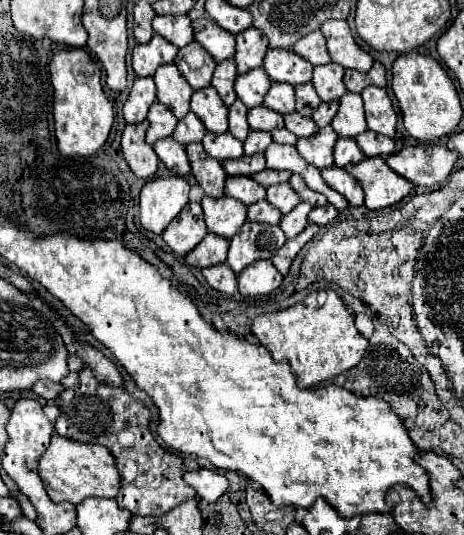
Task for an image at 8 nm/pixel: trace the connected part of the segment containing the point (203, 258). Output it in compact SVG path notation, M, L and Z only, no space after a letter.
M208 233L184 259L186 259L188 265L198 267L198 269L206 269L206 267L212 267L212 265L220 265L220 263L226 261L228 245L230 245L228 239Z

